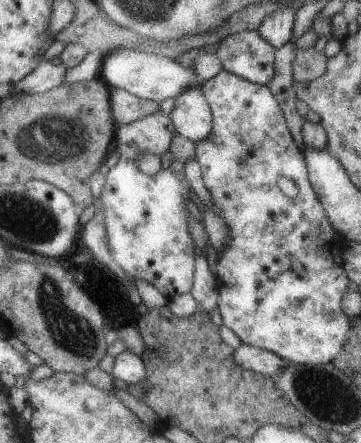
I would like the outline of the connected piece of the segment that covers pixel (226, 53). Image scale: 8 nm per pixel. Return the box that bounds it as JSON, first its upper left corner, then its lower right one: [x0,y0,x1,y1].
[217,30,276,86]

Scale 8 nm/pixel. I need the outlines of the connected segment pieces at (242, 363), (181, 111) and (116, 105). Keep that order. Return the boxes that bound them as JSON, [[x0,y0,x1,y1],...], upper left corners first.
[[232,344,290,380],[170,86,213,144],[112,88,161,125]]

